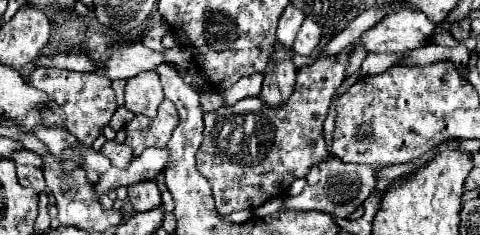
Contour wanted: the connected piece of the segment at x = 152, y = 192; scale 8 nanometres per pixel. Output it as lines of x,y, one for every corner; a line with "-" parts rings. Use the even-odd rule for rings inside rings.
137,183
129,187
129,201
135,211
151,211
161,205
161,191
155,183

